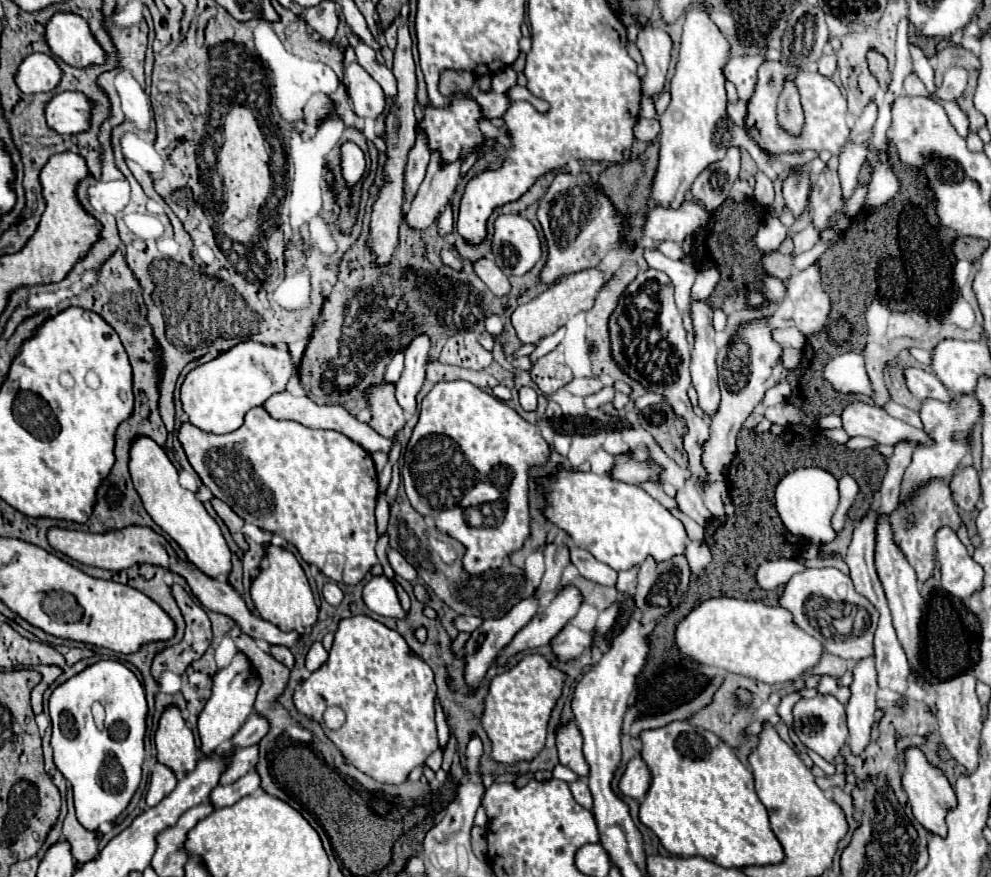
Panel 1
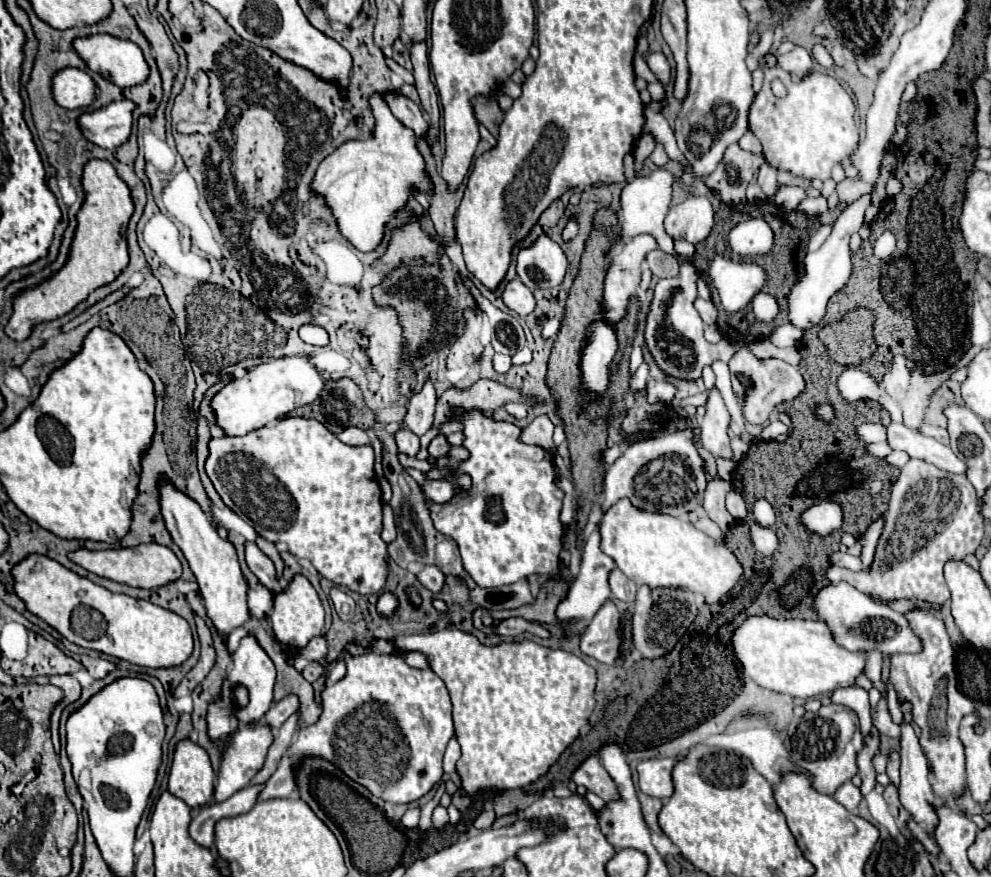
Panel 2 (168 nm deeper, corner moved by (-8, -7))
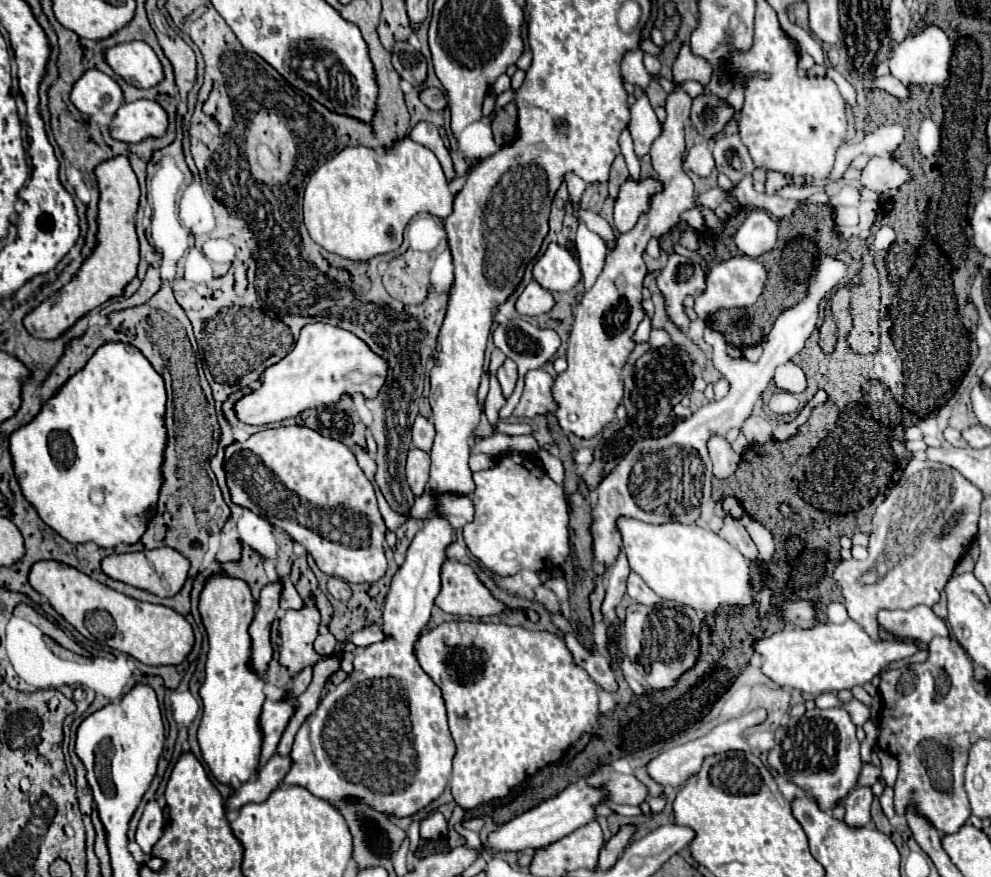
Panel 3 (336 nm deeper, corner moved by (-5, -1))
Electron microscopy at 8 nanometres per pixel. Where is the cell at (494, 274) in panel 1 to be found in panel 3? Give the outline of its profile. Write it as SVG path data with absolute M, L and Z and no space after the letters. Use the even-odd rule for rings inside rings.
M530 281L516 301L516 311L522 315L530 315L530 317L538 317L550 311L552 307L554 307L552 293L542 289L536 281Z

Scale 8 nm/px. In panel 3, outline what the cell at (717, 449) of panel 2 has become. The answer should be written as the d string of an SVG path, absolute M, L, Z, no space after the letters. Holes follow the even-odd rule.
M718 435L710 437L708 451L710 451L712 465L714 465L714 475L718 479L726 479L728 475L732 475L736 471L736 467L740 463L740 453L736 453L724 437L718 437Z

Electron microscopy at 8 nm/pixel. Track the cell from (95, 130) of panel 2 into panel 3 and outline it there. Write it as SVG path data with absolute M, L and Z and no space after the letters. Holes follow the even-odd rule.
M138 99L132 103L120 105L116 115L110 123L112 139L124 143L138 143L146 137L160 137L164 135L168 125L166 111L148 99Z

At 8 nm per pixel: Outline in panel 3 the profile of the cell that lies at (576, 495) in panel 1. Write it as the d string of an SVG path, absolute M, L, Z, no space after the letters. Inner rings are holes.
M620 517L616 519L618 531L622 535L622 547L628 557L628 565L634 573L638 573L648 587L662 599L672 599L682 605L688 605L692 609L714 613L718 607L724 605L752 605L756 599L756 591L750 585L750 563L736 547L732 547L726 539L722 539L718 533L698 527L696 523L684 525L684 523L640 523L638 519Z

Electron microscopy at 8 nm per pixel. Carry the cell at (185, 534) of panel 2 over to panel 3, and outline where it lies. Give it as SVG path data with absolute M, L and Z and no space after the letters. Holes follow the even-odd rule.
M214 573L206 577L198 611L208 633L210 651L206 661L206 679L200 687L204 713L198 727L198 743L212 775L222 783L230 783L232 777L248 781L260 759L262 733L258 719L260 707L264 703L264 679L248 669L248 625L254 617L254 605L256 603L252 599L250 587L242 579L230 577L226 573Z

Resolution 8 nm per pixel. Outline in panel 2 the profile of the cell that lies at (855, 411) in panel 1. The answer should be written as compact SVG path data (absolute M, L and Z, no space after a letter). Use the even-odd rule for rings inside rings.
M891 423L887 429L889 429L889 445L893 449L901 449L901 451L909 453L911 457L927 461L927 463L931 463L931 465L935 465L935 467L939 467L943 471L965 475L967 463L961 461L951 451L949 445L943 445L937 439L921 435L919 431L909 429L905 425Z

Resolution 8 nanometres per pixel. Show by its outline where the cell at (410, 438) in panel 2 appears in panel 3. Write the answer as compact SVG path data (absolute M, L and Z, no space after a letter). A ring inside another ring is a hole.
M412 447L408 451L408 459L406 459L406 477L408 477L408 483L414 491L414 495L420 495L426 489L428 467L430 467L428 451L420 451L418 447Z

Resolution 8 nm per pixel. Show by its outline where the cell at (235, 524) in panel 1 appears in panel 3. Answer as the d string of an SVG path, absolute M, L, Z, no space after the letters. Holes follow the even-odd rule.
M280 579L282 583L282 593L280 593L280 609L300 609L304 605L302 597L298 595L298 591L294 589L294 585L288 579Z

